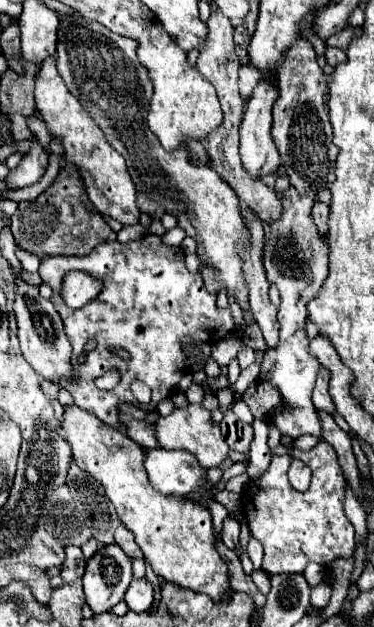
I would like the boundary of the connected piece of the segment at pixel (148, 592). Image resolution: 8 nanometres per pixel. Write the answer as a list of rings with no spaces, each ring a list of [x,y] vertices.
[[[134,579],[124,595],[124,601],[132,611],[146,611],[154,601],[154,585],[148,579]]]

